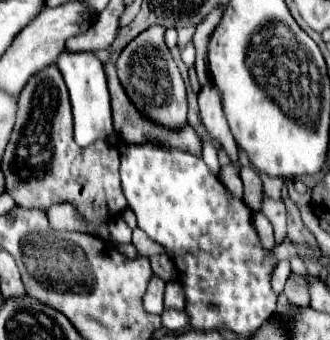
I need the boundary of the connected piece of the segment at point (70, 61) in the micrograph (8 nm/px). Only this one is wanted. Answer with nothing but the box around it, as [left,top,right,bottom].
[56,52,114,146]

